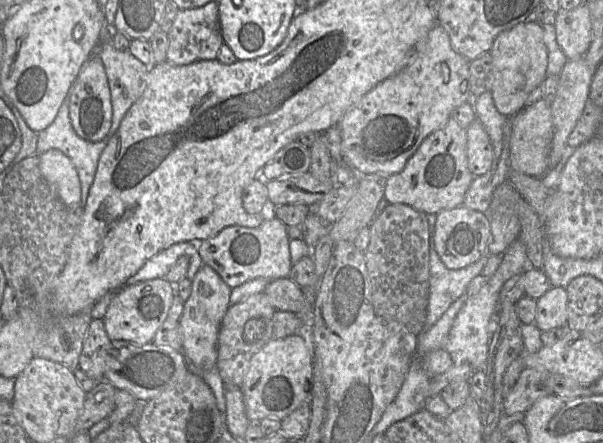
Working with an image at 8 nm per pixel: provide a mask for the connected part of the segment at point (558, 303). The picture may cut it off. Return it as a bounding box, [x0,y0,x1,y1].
[534,287,567,331]

